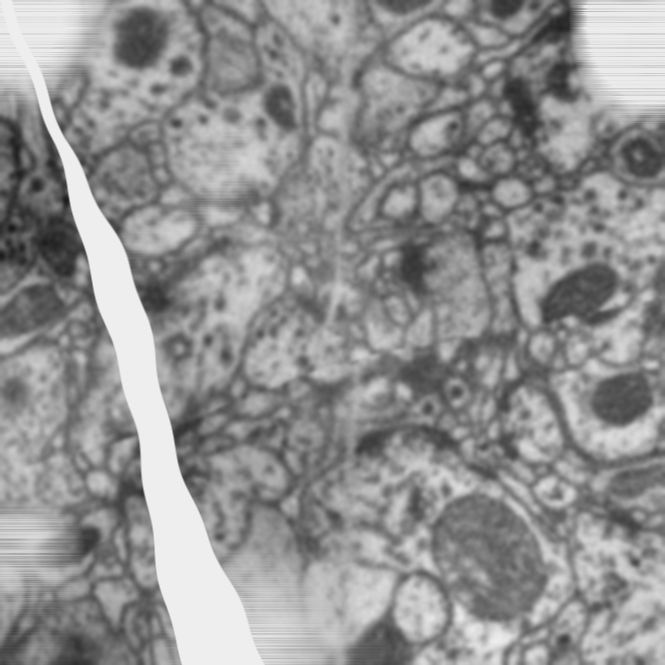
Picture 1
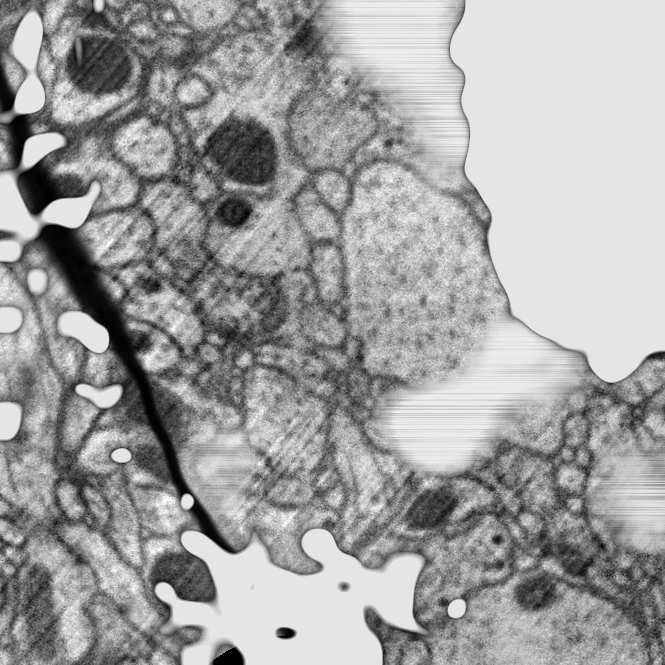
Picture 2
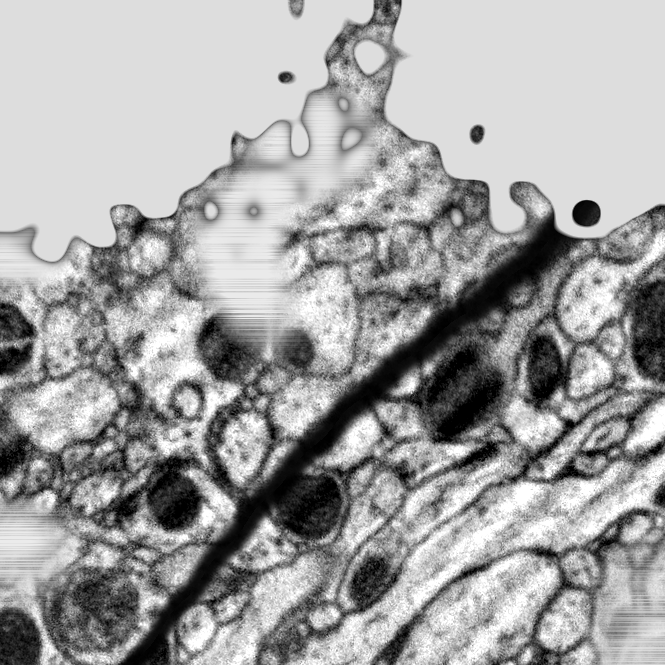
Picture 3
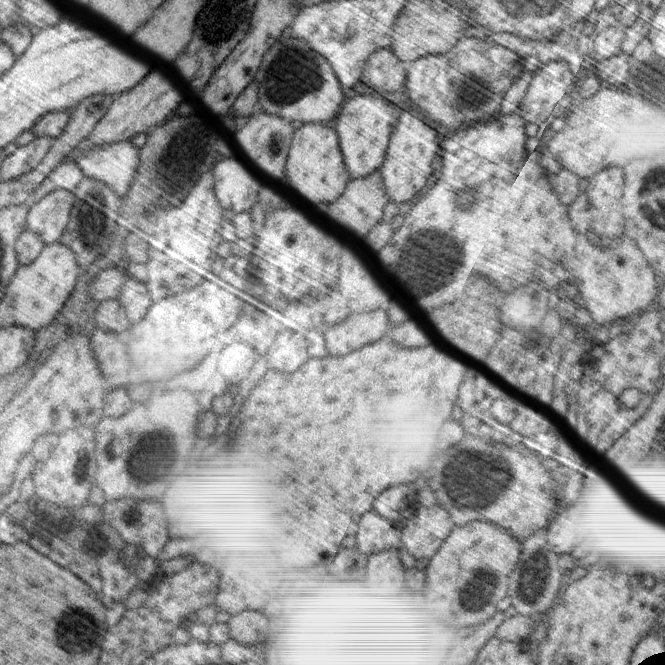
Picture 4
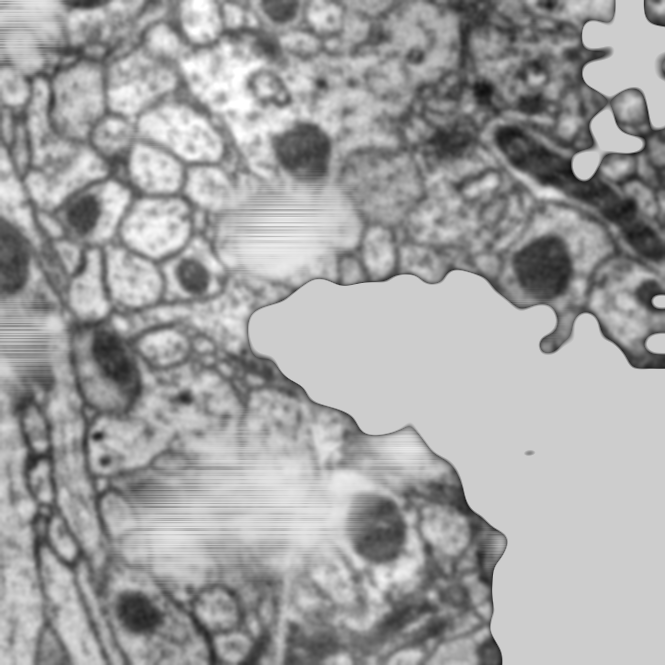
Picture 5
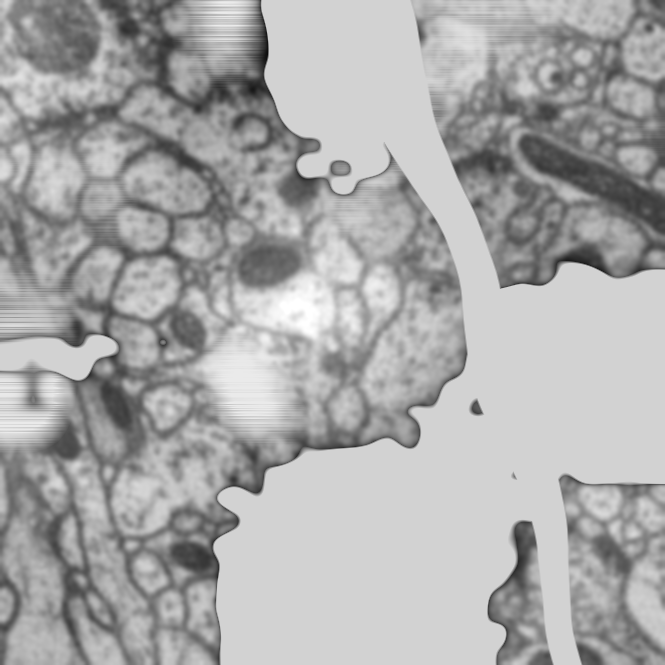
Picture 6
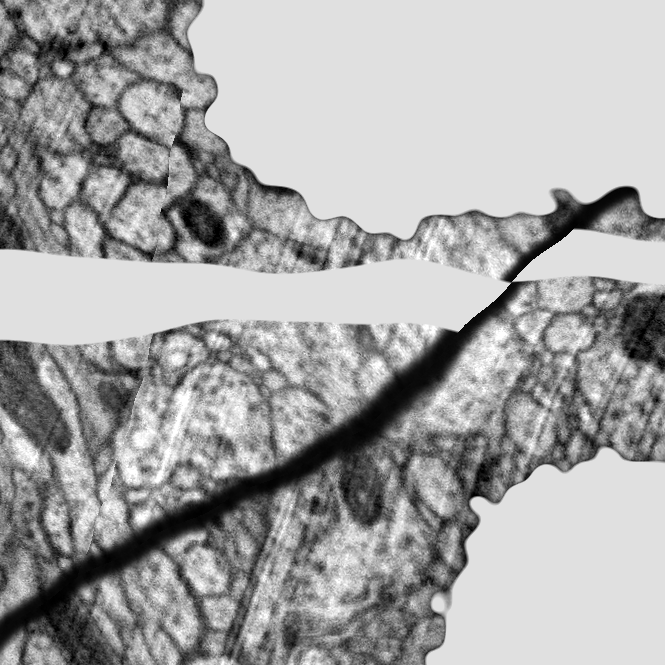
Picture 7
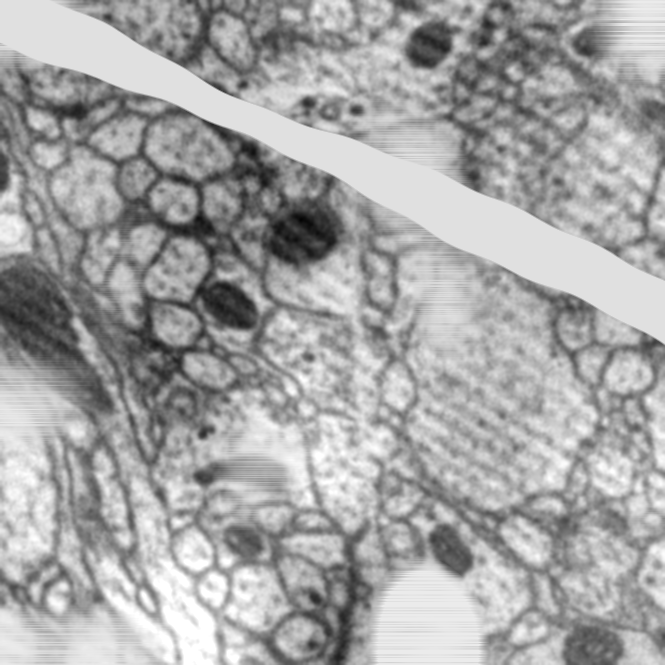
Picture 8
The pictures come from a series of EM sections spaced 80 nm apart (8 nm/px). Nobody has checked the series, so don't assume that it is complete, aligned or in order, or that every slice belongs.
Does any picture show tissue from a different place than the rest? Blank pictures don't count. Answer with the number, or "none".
1

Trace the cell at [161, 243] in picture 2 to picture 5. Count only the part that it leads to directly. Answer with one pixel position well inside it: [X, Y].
[205, 187]

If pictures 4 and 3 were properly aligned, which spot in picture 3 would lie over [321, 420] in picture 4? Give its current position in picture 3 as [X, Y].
[376, 167]

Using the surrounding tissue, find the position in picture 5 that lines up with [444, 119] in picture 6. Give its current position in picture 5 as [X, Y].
[414, 102]

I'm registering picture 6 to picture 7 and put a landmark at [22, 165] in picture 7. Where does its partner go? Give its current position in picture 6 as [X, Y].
[19, 255]

